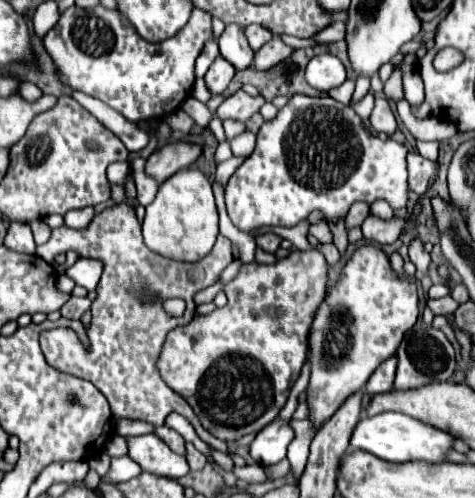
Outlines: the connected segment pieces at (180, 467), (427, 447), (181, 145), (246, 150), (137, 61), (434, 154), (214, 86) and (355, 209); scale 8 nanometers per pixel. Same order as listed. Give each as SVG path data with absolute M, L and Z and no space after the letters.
M156 434L126 436L126 442L128 442L128 456L134 462L138 462L142 470L150 474L166 478L182 478L190 472L186 458L170 452L166 442Z
M382 412L372 418L362 418L350 440L350 450L366 450L382 460L388 462L428 462L428 464L438 464L446 460L446 454L454 446L454 436L432 428L428 424L422 424L420 420L414 420L410 416L398 414L398 412Z
M184 140L168 142L148 158L146 172L154 176L158 182L164 182L178 170L188 168L200 154L202 154L202 148L198 144L190 144Z
M246 130L238 136L238 144L232 144L232 152L234 152L234 156L248 158L248 154L254 150L254 144L256 144L256 136Z
M72 6L64 10L58 24L44 36L44 46L48 54L54 58L60 76L66 84L70 84L74 90L80 90L88 96L94 96L120 114L124 114L128 120L150 120L150 118L166 118L166 114L172 114L180 108L180 104L190 96L194 86L194 62L198 54L202 52L202 46L208 38L212 38L212 24L210 14L194 8L190 14L188 24L174 36L160 44L152 44L144 40L132 24L128 24L128 18L120 10L110 10L104 6L96 6L92 10L84 10L78 6Z
M417 141L416 146L419 154L429 160L436 161L439 153L439 142L423 142Z
M218 56L212 62L212 66L210 66L210 70L206 72L204 78L206 78L206 84L208 84L210 92L220 94L220 92L226 90L226 86L232 80L232 76L234 76L234 66L228 60L224 60L222 56Z
M356 202L356 204L352 204L352 208L350 208L348 214L346 214L346 224L348 224L348 228L360 226L362 220L364 220L368 214L370 214L370 204L366 204L366 202Z

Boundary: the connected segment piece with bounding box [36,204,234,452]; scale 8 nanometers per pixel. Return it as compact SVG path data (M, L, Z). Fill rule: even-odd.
M118 204L104 208L82 230L66 226L52 230L52 238L37 246L36 255L51 264L57 254L68 250L104 262L104 272L96 286L96 300L92 302L92 324L88 328L90 348L86 350L78 342L76 334L68 328L46 330L40 336L40 346L46 362L50 362L60 372L68 372L92 382L108 398L114 418L146 420L154 426L162 426L164 418L170 412L178 412L190 420L196 434L206 444L226 452L226 442L210 436L210 432L202 428L190 404L184 402L184 398L178 396L162 380L156 362L160 358L166 334L176 326L188 324L194 318L194 294L212 286L218 280L218 274L234 260L230 240L220 234L212 252L198 262L176 262L170 258L162 258L144 244L142 228L134 210L126 204ZM138 288L152 290L158 296L158 302L140 302L134 294ZM166 298L182 298L186 302L186 312L180 318L168 316L162 308L162 300Z

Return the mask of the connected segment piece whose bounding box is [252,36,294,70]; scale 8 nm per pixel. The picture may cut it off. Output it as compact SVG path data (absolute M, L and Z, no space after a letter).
M274 36L274 38L270 40L270 44L264 44L264 46L260 48L260 52L256 52L252 66L254 66L256 70L270 70L272 66L276 66L276 64L280 64L282 60L290 58L292 52L294 52L294 48L286 46L278 36Z

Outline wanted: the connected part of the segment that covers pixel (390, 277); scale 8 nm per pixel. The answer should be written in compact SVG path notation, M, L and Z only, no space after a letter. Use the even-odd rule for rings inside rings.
M374 244L358 246L346 266L342 268L342 274L332 290L326 292L326 298L318 306L318 312L314 314L314 320L310 324L308 334L308 348L310 348L310 382L306 388L306 404L310 410L308 420L316 430L322 428L322 424L342 406L342 402L360 392L372 372L390 356L396 354L398 344L402 342L406 330L410 330L418 320L418 296L416 296L416 284L402 280L396 276L396 272L390 266L388 256Z

